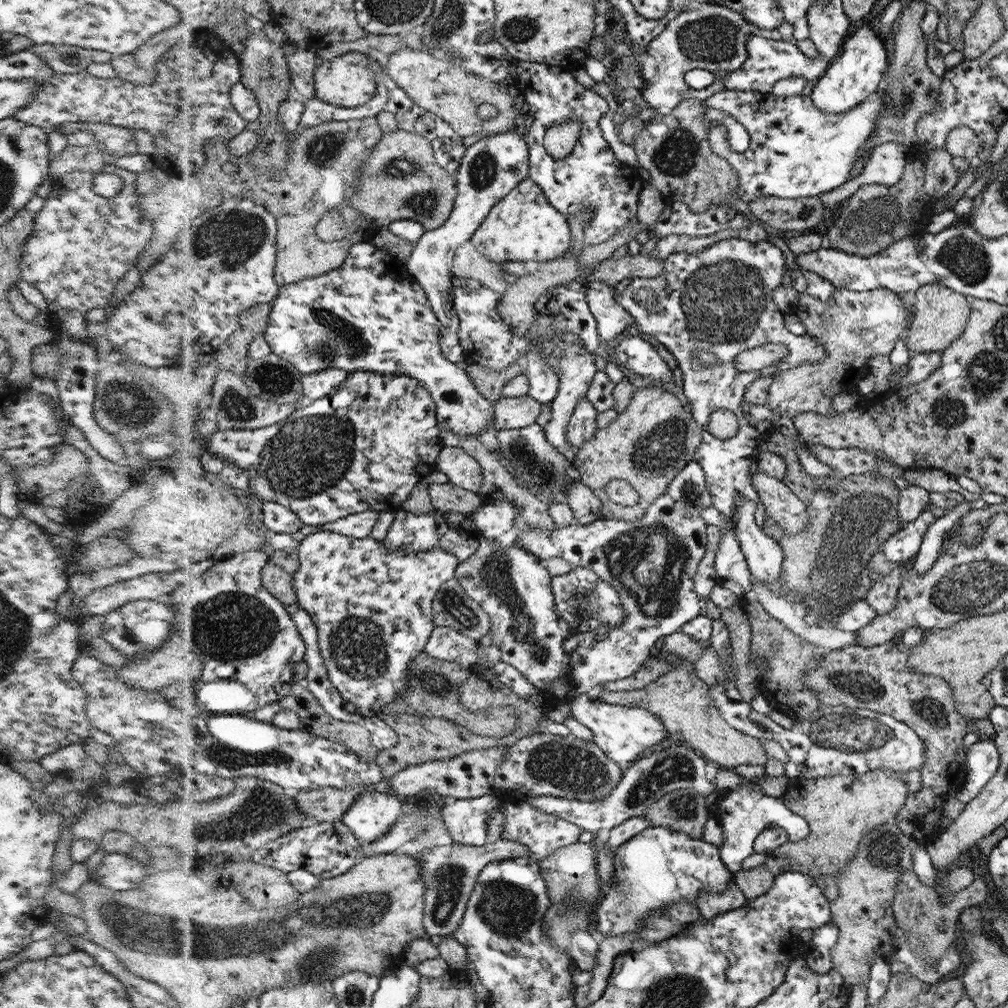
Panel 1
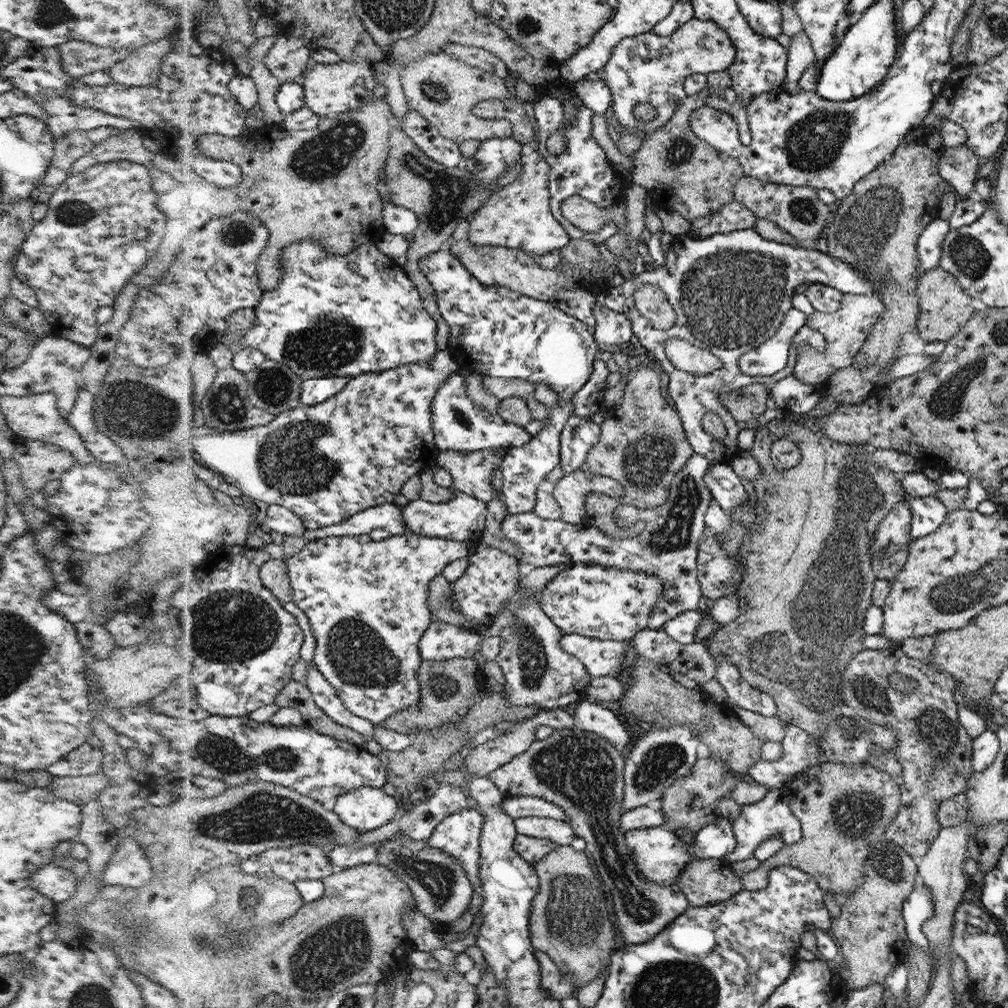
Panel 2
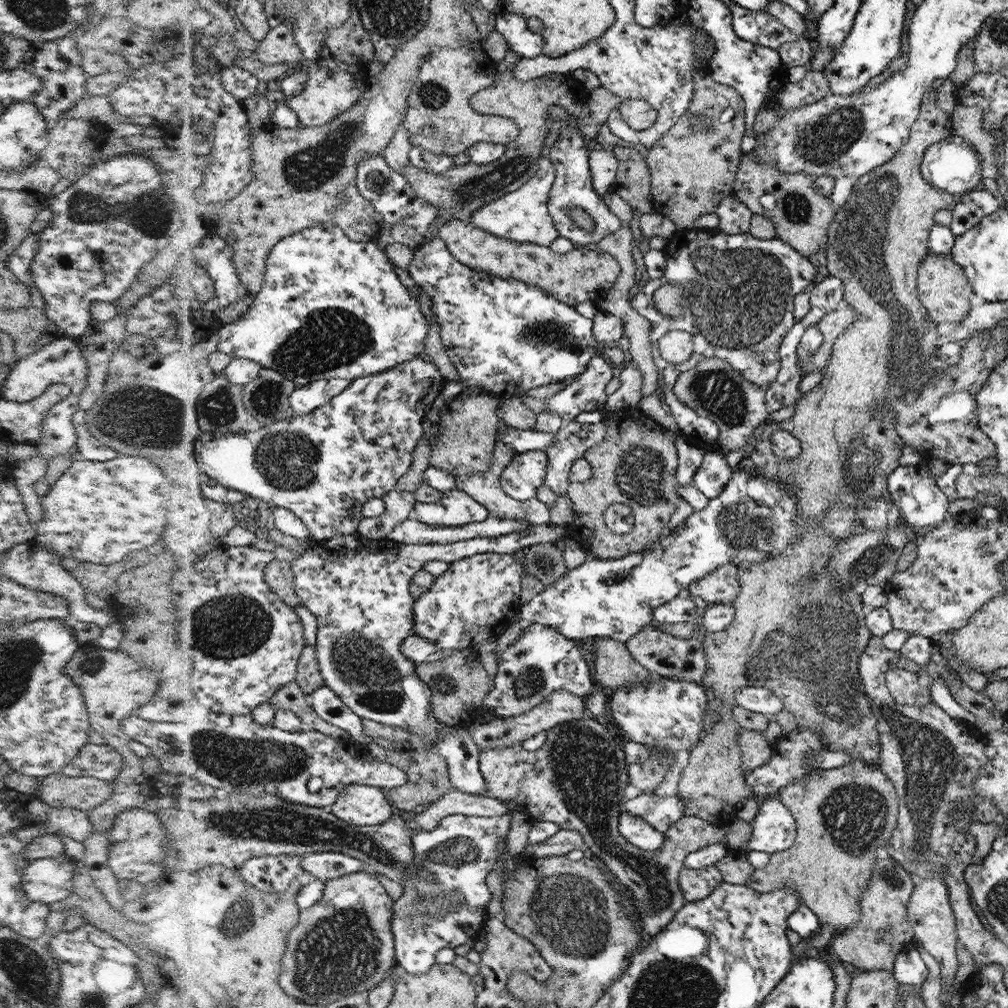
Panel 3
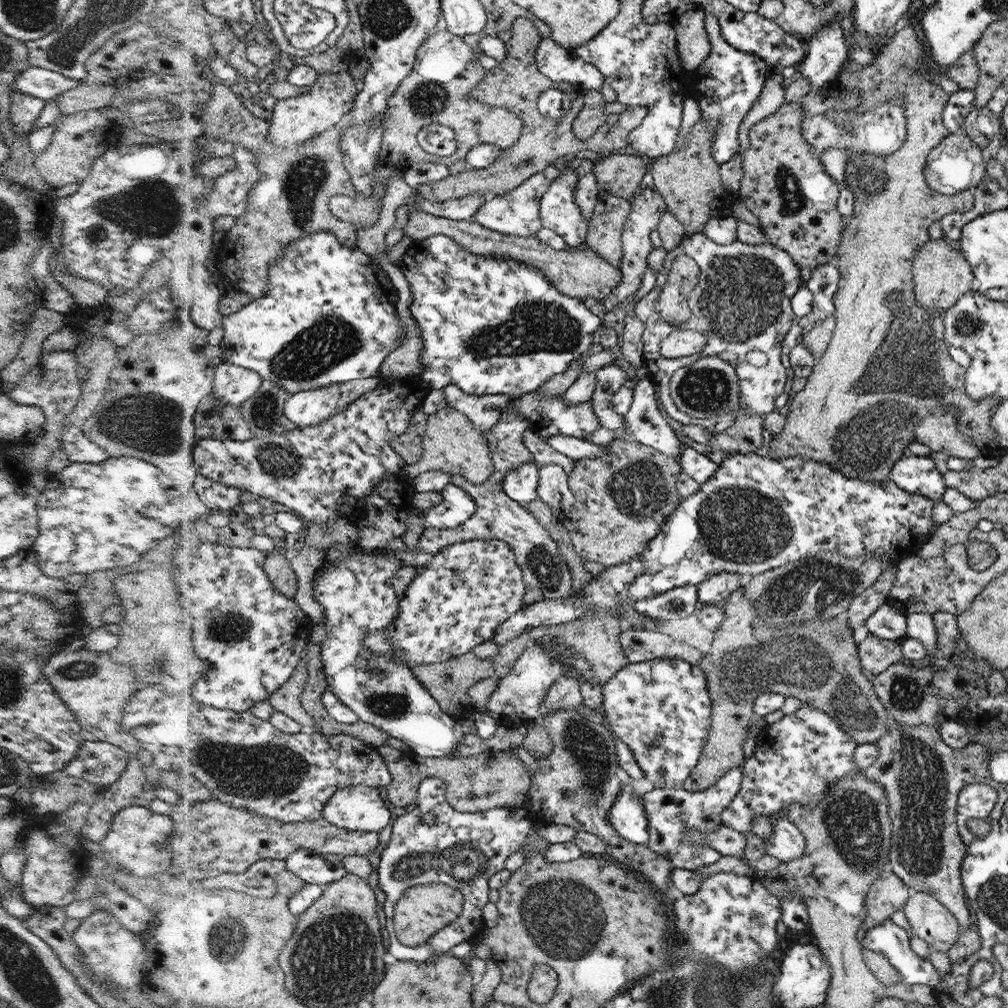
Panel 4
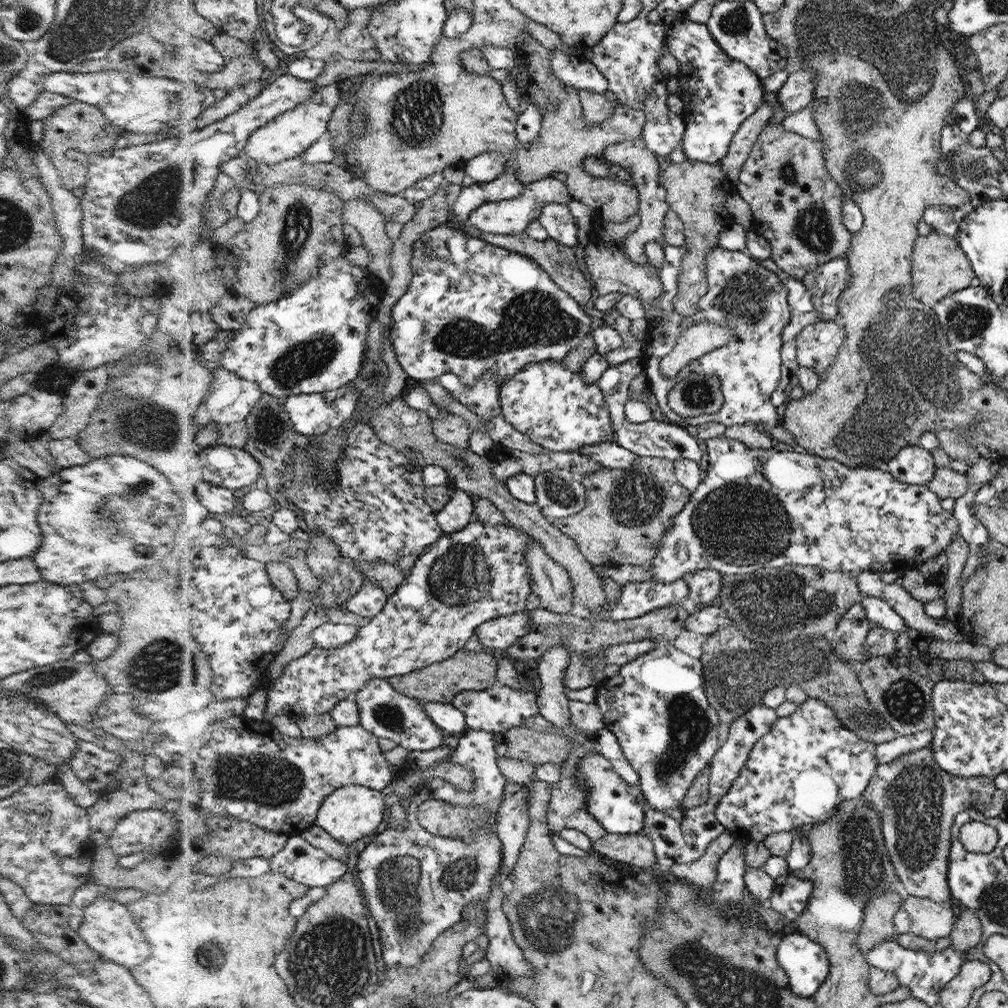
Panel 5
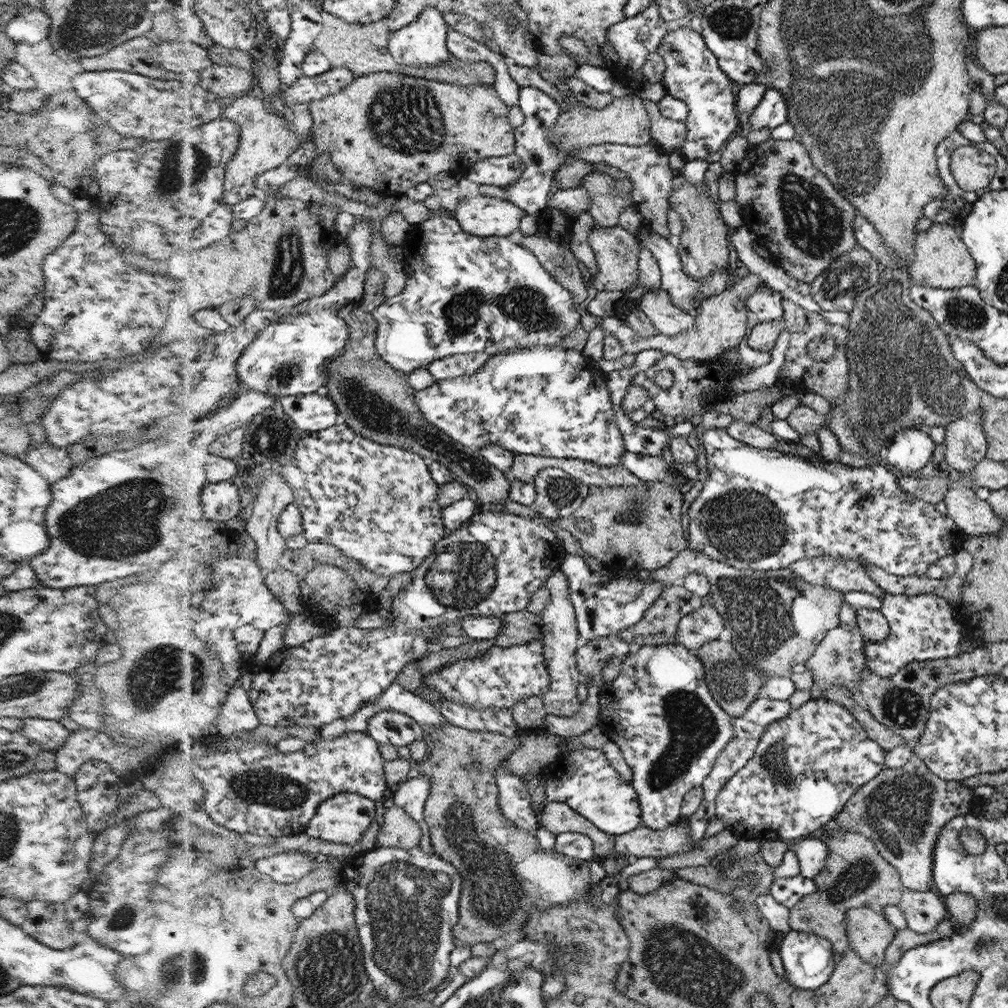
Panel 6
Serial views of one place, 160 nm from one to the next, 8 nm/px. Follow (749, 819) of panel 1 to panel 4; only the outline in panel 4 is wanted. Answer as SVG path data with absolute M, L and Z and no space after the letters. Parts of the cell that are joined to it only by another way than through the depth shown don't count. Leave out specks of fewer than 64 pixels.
M784 814L773 818L773 834L764 838L766 852L781 862L790 862L805 854L806 843L804 834Z

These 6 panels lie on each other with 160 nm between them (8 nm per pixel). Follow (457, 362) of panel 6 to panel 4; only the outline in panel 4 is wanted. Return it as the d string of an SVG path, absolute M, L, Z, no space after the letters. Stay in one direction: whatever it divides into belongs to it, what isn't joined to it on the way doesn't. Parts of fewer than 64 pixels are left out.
M448 384L442 388L449 406L467 416L485 434L500 420L503 409L510 403L508 396L493 394L476 396L466 394L455 384Z

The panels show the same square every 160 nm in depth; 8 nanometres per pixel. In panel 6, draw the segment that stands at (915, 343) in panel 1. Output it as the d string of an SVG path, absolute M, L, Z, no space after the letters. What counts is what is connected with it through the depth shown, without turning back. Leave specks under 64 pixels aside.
M932 223L917 238L914 245L916 259L908 266L908 272L916 284L939 289L962 288L972 285L977 278L977 264L974 264L972 253L961 240L959 227L953 223Z

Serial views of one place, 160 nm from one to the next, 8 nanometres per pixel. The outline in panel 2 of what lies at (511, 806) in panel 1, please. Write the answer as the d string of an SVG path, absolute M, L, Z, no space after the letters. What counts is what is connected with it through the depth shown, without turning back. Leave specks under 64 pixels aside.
M532 816L516 818L515 821L517 834L551 840L560 846L569 845L576 836L566 821Z

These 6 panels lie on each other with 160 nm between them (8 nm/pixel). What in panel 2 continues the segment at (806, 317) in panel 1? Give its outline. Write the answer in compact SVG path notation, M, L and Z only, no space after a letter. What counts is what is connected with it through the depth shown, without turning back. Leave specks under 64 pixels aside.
M872 292L867 295L843 293L841 307L836 312L813 312L807 318L806 326L825 336L825 349L822 352L816 352L815 348L810 346L799 348L796 364L790 368L794 376L800 382L813 384L820 389L822 384L826 384L838 370L853 365L854 358L858 356L858 352L868 340L868 336L872 334L874 326L878 324L884 312L884 300L881 300L877 293Z

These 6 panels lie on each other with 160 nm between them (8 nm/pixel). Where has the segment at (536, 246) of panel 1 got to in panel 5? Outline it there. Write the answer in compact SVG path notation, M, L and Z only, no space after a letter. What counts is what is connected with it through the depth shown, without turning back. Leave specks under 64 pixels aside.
M549 175L542 180L526 184L516 198L487 202L471 210L468 222L482 232L490 232L490 234L496 235L520 235L524 234L524 230L531 220L540 218L541 211L544 210L546 205L559 201L568 203L572 198L568 186Z

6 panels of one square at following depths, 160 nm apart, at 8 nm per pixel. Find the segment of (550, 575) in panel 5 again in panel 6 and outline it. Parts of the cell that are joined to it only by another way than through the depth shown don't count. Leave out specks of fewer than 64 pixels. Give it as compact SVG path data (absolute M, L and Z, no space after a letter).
M556 570L550 578L546 579L546 588L551 594L549 603L541 614L541 630L545 638L544 655L545 663L549 667L550 680L549 691L542 695L543 704L548 714L554 716L574 716L582 706L578 699L578 686L583 681L581 669L577 665L577 648L580 632L578 631L577 617L573 601L570 600L569 578Z

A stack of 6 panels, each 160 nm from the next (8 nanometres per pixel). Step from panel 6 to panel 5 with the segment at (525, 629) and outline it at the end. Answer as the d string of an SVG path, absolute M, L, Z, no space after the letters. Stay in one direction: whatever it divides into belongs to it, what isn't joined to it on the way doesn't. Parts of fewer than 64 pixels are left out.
M680 604L657 608L638 618L618 622L598 619L599 615L594 619L582 619L570 612L556 614L542 607L527 612L532 616L529 631L504 652L511 658L535 663L551 646L564 644L572 656L572 662L565 672L566 690L582 690L588 686L597 686L606 678L605 665L617 664L621 667L656 648L658 644L671 643L681 634L689 615Z

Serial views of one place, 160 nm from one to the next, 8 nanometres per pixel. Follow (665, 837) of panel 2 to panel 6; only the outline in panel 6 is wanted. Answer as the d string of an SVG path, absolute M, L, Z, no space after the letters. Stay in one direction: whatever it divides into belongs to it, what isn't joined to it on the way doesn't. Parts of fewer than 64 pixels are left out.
M582 747L582 750L572 749L569 753L558 754L552 762L552 768L557 772L556 776L546 776L546 803L565 801L570 808L602 829L602 832L615 837L642 826L637 789L622 778L602 749Z

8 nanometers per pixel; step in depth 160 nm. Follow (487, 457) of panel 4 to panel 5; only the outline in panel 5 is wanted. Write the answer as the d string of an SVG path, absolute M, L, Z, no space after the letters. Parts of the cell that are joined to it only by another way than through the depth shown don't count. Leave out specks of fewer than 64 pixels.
M447 414L442 418L437 418L432 422L434 437L444 441L444 444L456 446L464 452L470 452L470 423L466 422L461 416Z

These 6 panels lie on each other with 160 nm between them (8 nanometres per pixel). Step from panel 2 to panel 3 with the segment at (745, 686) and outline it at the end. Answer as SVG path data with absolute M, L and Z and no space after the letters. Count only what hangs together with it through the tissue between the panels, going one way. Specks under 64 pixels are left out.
M766 686L738 688L734 696L737 704L746 710L760 712L768 717L778 714L784 708L784 700Z

